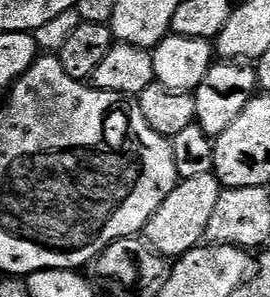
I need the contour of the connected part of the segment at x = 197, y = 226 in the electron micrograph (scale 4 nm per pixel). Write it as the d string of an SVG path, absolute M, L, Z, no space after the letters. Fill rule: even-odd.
M213 173L202 177L189 177L176 183L173 193L161 201L157 213L153 213L145 228L145 242L156 255L175 261L191 252L194 247L204 242L204 235L209 226L209 219L216 208L221 190L219 178Z

